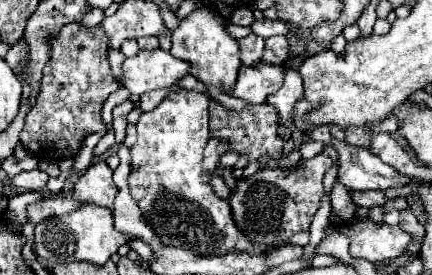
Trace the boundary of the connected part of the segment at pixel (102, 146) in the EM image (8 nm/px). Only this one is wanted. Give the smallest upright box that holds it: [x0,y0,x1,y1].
[93,128,115,157]

